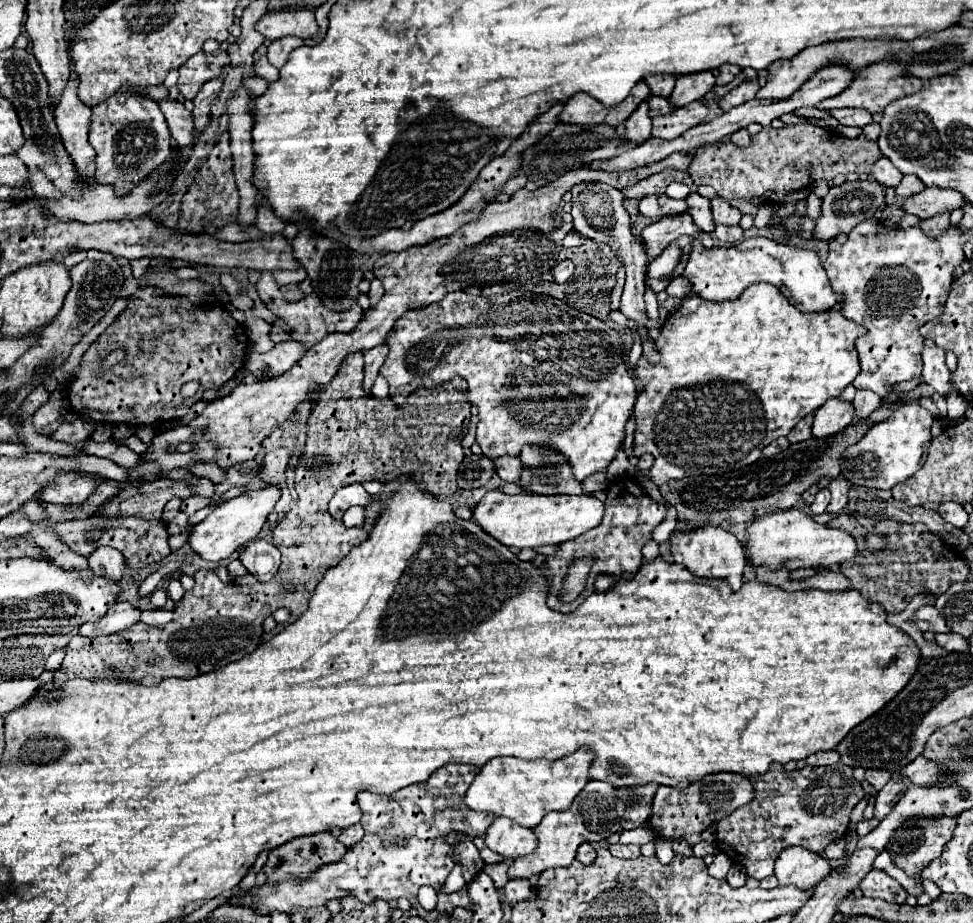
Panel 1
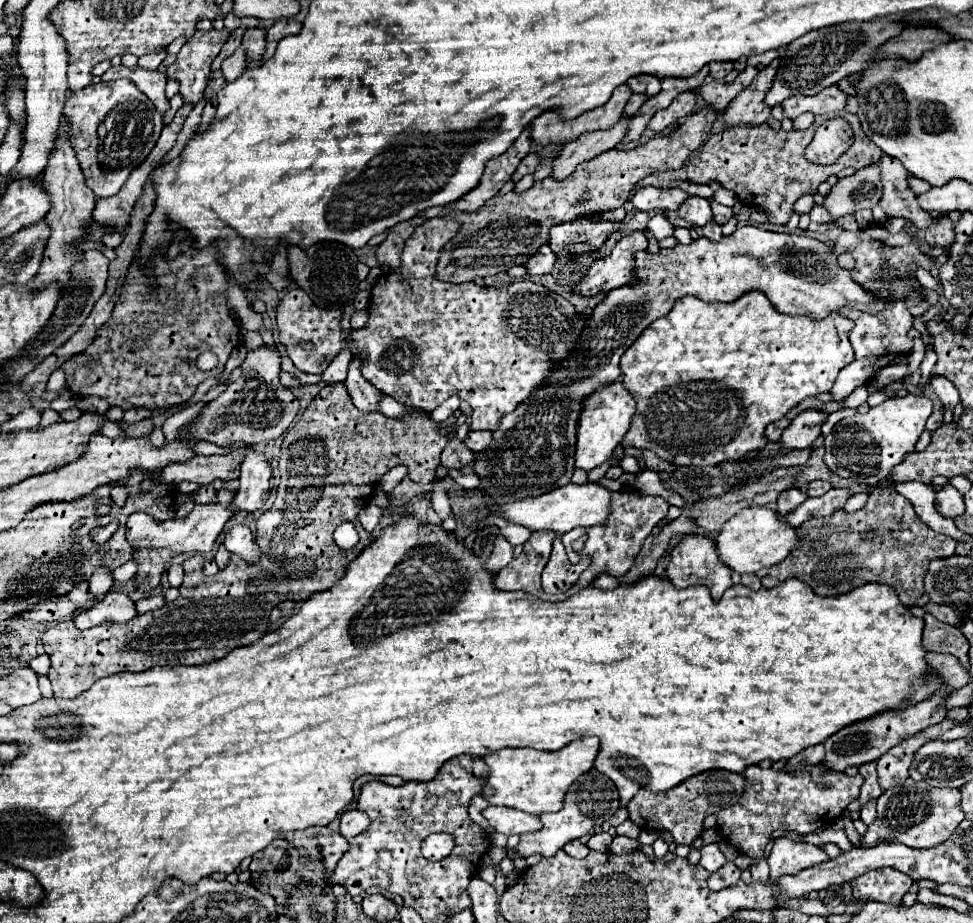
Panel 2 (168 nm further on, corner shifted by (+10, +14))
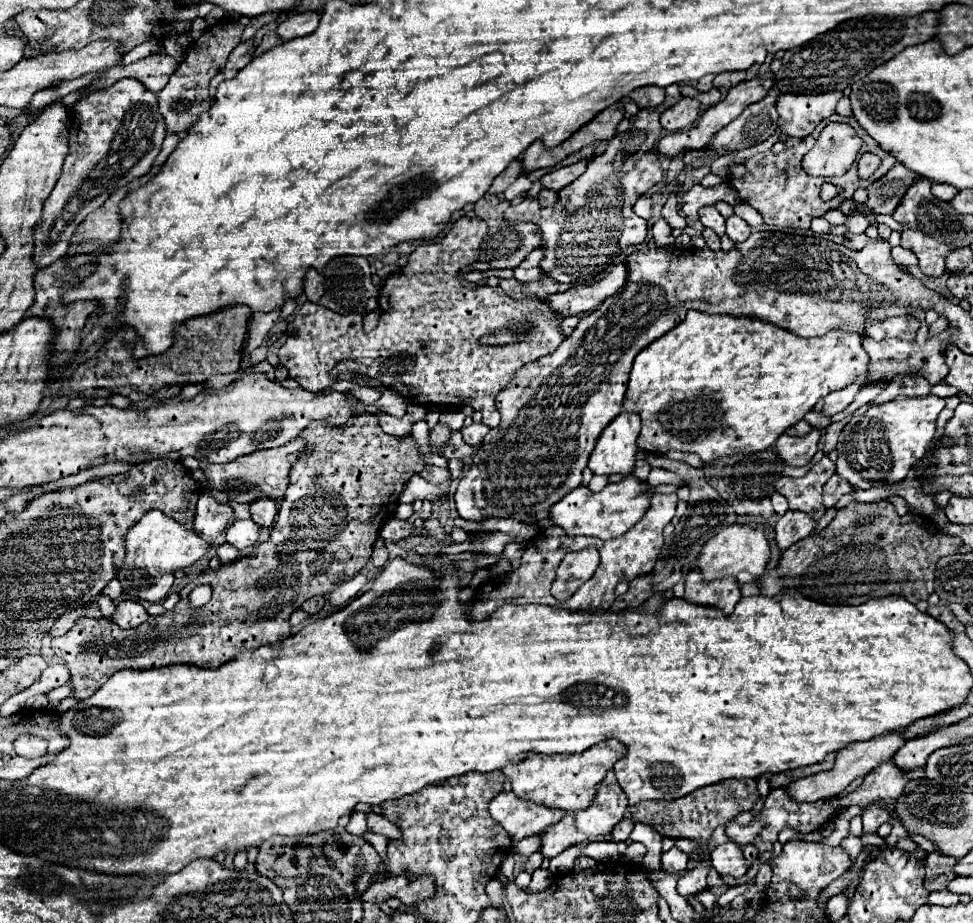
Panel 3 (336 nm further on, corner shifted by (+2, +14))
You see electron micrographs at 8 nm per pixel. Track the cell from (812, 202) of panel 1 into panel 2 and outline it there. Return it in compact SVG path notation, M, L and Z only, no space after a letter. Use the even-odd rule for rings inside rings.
M816 205L816 207L812 209L810 219L812 219L814 223L834 223L834 221L836 221L836 217L832 217L822 205Z

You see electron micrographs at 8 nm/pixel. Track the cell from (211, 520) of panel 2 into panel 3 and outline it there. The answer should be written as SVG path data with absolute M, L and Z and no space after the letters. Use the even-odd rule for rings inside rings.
M148 511L126 533L126 561L116 577L122 581L124 593L128 593L130 597L158 603L166 599L174 583L174 571L190 567L200 557L204 557L210 549L212 543L204 541L204 537L196 529L184 529L184 525L172 521L164 513Z

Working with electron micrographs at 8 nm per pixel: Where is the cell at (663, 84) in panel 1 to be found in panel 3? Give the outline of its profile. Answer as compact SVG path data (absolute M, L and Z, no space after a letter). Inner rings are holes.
M644 87L644 89L634 89L630 95L628 95L632 101L636 101L640 107L656 107L660 105L664 99L666 99L666 93L664 89L660 87Z

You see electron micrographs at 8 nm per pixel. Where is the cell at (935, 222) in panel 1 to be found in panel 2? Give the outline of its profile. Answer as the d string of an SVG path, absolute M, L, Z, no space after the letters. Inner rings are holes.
M942 215L936 219L936 223L932 225L932 229L926 231L926 243L930 247L944 247L946 253L954 243L954 229L952 229L952 221L950 217Z

